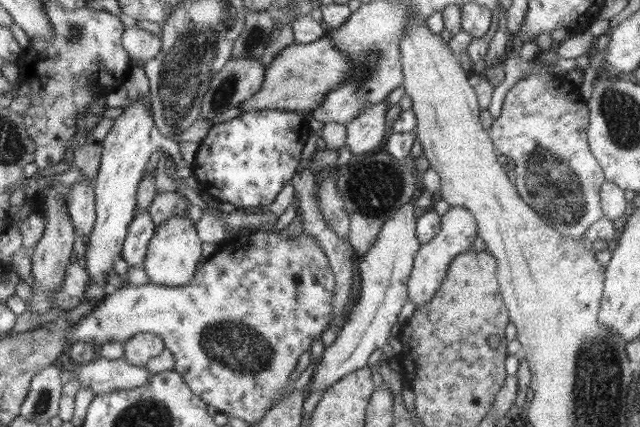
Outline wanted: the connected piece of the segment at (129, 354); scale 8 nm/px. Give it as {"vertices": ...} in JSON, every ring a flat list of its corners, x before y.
{"vertices":[[154,333,137,334,123,345,125,361,136,367,144,367,152,357,160,355,165,349,160,335]]}

